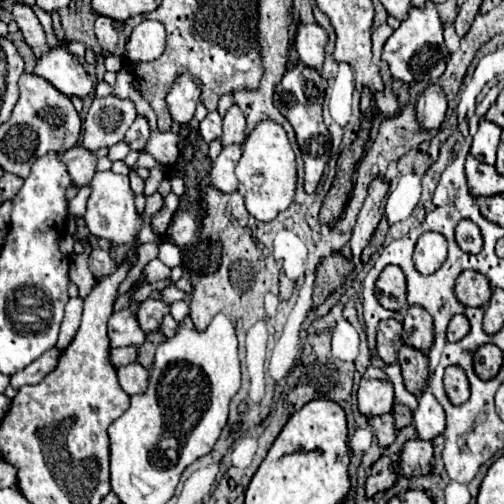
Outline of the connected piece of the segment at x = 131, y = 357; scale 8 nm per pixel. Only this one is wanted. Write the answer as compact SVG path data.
M124 346L124 348L112 348L110 350L110 362L120 368L120 366L128 366L132 362L138 360L138 348L136 346Z

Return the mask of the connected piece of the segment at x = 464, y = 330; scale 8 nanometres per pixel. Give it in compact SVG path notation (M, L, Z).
M458 314L458 316L454 316L454 318L450 320L450 324L448 324L448 340L450 340L450 342L462 340L468 332L470 332L470 322L468 322L466 316Z

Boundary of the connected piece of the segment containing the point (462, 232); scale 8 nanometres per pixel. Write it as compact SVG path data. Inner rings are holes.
M462 220L456 226L456 242L468 254L476 254L484 246L484 240L480 236L480 228L476 224L472 224L472 220Z

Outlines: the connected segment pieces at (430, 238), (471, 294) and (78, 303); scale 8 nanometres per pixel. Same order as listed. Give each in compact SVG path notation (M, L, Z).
M424 232L414 250L414 264L420 274L436 272L448 256L448 242L438 232Z
M464 270L456 280L456 298L464 306L484 306L492 298L488 278L476 270Z
M80 296L70 298L70 302L66 304L66 314L64 314L58 344L56 344L58 350L64 350L72 342L72 336L76 336L76 328L78 328L80 316L82 316L82 304L84 304L84 300Z

